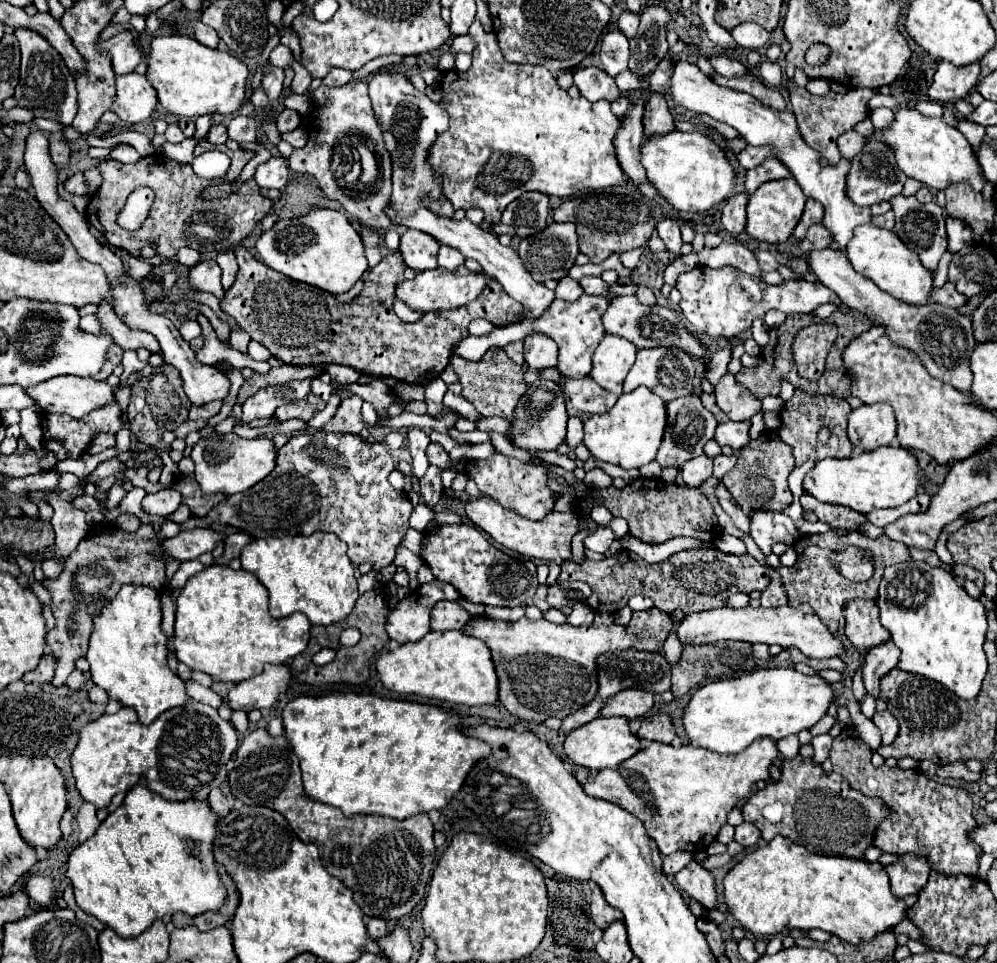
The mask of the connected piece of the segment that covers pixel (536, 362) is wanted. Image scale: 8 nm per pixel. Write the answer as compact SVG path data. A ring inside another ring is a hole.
M539 332L529 334L523 340L525 346L525 364L529 370L553 368L557 364L557 344Z

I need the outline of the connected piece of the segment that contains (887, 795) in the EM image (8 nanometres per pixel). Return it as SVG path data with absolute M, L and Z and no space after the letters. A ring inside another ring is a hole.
M845 726L833 740L829 760L833 762L833 772L845 776L851 782L851 788L865 796L875 796L889 806L887 820L883 820L875 830L873 846L891 854L923 854L939 874L977 874L981 858L979 846L967 836L967 832L977 826L971 814L973 802L969 792L937 784L919 770L901 770L897 766L875 768L871 764L871 748L857 738L857 730L853 726Z

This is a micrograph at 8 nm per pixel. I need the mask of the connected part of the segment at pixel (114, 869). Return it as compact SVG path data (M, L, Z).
M139 780L139 784L127 792L123 806L109 814L97 832L69 856L67 876L71 878L79 908L99 918L123 938L139 936L165 914L185 912L189 916L199 916L219 910L227 898L227 888L217 874L211 850L217 834L217 822L219 816L211 810L207 800L171 802L151 792L145 780Z

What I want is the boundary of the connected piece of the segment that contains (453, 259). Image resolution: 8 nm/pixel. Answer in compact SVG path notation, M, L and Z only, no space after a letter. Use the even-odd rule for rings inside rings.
M441 246L437 258L439 258L439 266L443 266L443 268L447 268L447 270L459 268L459 266L463 266L463 262L465 262L463 254L459 254L459 252L457 252L455 248L451 248L451 246Z

